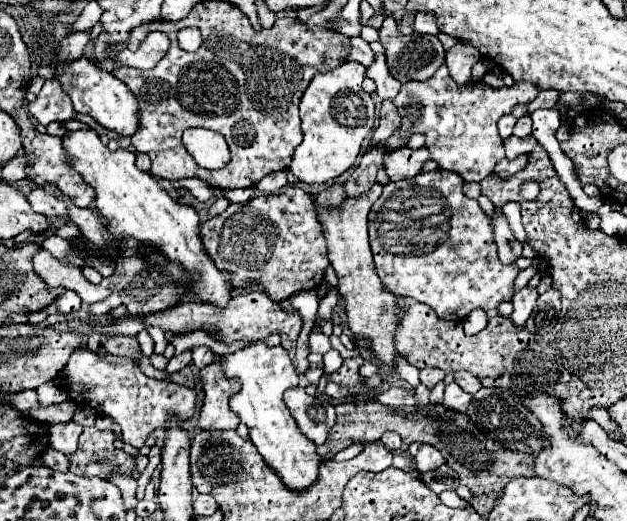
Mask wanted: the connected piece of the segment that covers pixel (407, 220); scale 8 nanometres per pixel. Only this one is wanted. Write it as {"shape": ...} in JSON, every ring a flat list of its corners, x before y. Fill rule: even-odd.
{"shape":[[435,169,419,173,411,179,387,183,369,213,369,243,383,287,395,295,409,295,429,305,439,319,447,321,461,321,477,307,483,311,497,309,501,301,513,297,511,289,519,273,515,263,503,265,499,261,487,215,475,199,463,195,461,187,463,179,453,171]]}

